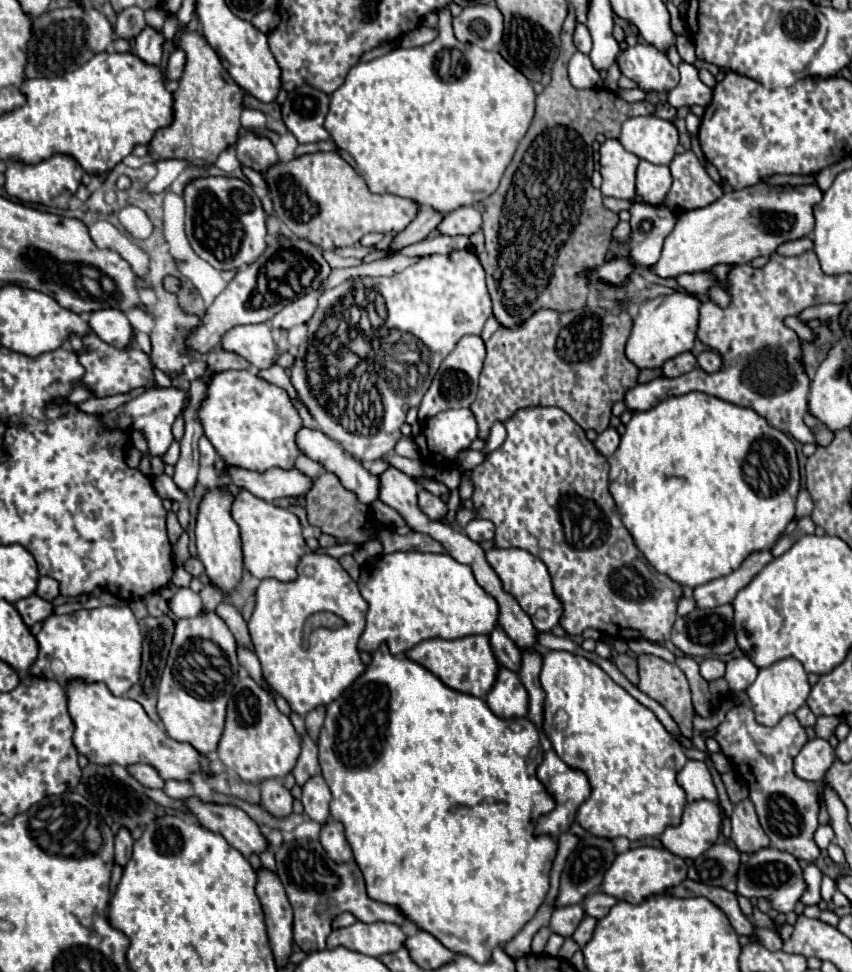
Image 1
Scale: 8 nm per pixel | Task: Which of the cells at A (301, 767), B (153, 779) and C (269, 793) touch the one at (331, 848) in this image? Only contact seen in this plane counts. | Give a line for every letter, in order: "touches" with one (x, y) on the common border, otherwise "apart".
A: apart
B: apart
C: apart

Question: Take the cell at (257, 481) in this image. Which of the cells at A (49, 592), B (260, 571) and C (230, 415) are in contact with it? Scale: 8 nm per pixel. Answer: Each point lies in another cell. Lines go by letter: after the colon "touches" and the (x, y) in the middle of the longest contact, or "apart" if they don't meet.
A: apart
B: touches (256, 495)
C: touches (259, 471)

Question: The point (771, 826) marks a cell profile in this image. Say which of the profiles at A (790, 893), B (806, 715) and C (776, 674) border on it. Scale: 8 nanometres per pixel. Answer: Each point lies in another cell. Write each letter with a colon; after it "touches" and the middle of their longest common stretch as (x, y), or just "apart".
A: touches (787, 851)
B: touches (798, 721)
C: touches (761, 723)

